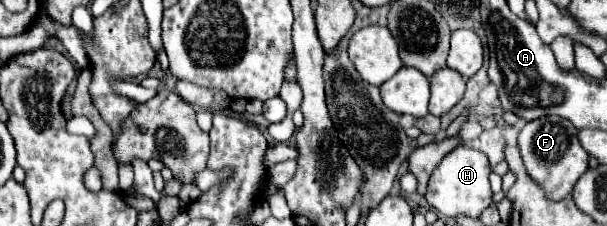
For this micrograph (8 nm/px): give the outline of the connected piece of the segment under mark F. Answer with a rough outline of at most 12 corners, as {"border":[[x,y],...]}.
{"border":[[566,118],[524,124],[518,146],[548,198],[570,196],[588,170]]}

